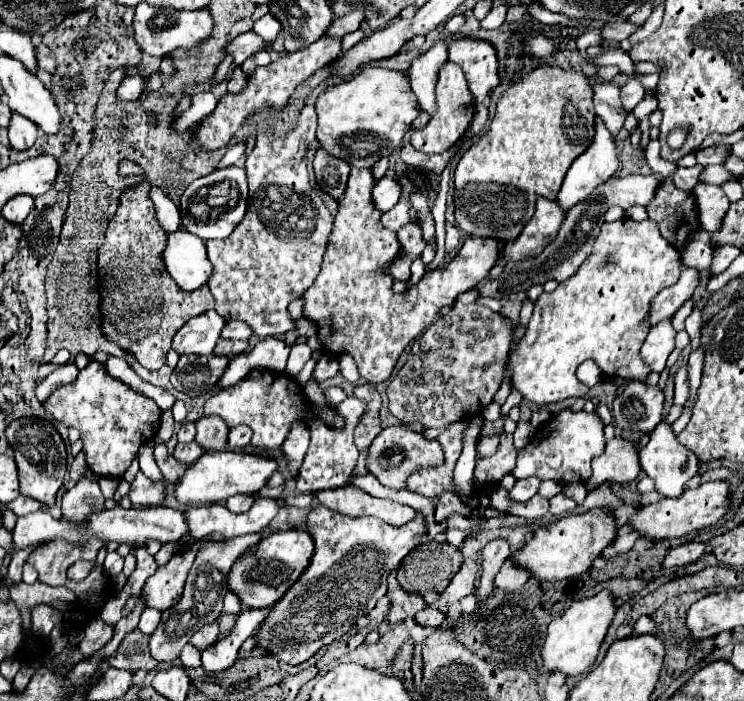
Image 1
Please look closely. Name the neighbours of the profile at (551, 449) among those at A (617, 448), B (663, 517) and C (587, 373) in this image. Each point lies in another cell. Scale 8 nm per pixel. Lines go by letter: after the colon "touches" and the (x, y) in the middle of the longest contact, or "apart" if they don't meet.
A: touches (595, 458)
B: apart
C: apart

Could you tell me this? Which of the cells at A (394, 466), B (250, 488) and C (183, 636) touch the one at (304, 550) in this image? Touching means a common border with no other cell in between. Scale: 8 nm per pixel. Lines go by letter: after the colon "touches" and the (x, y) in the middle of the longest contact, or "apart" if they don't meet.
A: apart
B: apart
C: touches (239, 558)

